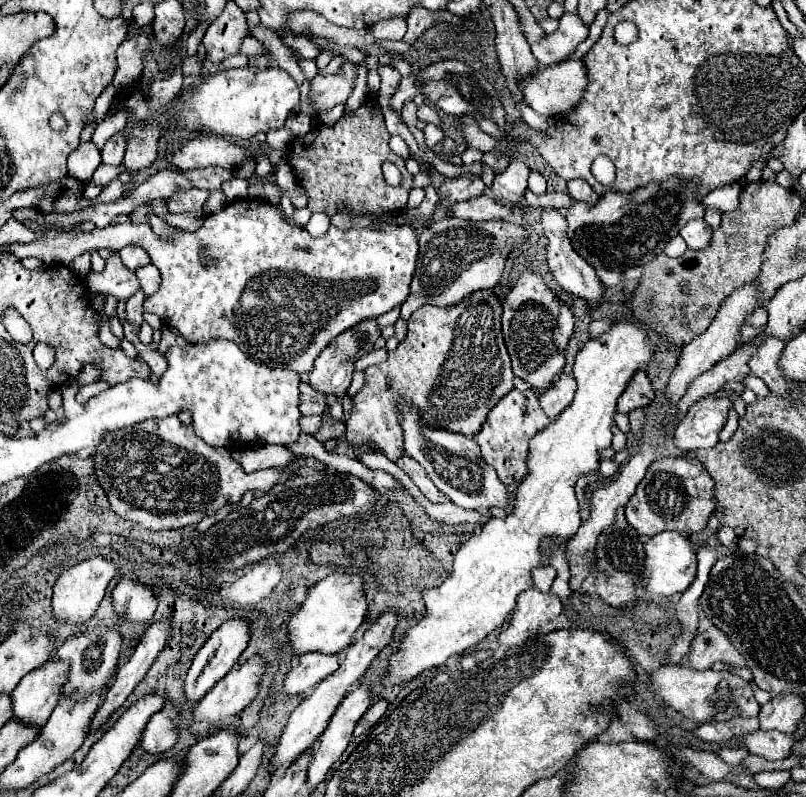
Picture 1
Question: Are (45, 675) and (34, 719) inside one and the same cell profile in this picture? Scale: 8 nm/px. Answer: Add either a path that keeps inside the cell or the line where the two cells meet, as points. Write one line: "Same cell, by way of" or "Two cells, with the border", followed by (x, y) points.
Same cell, by way of (38, 696)

